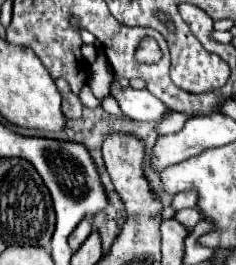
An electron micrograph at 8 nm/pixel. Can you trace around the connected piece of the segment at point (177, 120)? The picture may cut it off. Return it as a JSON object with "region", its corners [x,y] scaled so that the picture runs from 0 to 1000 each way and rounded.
{"region":[[[733,423],[712,445],[686,453],[661,479],[665,498],[678,509],[729,506],[763,494],[784,460],[805,449],[809,438],[780,426]]]}

